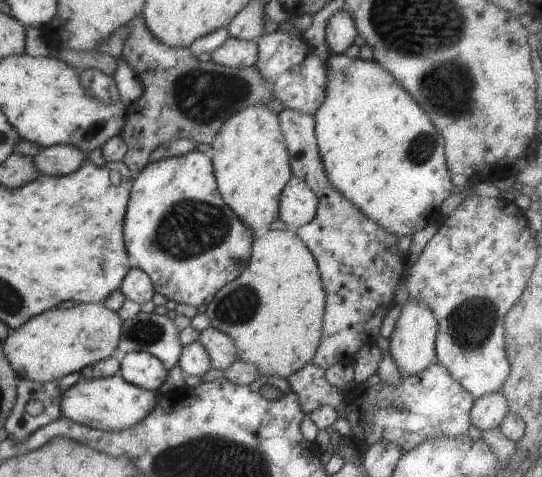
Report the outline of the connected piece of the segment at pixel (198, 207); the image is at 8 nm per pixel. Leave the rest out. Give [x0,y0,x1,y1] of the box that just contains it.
[123,151,254,306]

